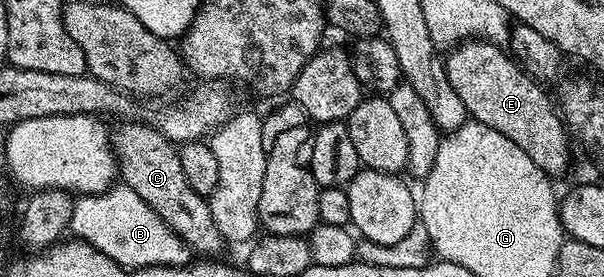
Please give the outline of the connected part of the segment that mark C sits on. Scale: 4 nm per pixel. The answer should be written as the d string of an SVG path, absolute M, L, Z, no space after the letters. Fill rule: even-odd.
M122 125L119 127L118 130L116 131L113 130L112 148L114 151L114 160L116 162L116 169L117 169L117 172L120 174L121 184L126 185L128 188L131 188L132 191L136 191L136 194L140 195L140 197L144 199L146 203L148 203L148 207L152 207L152 209L156 211L156 213L160 215L160 217L164 219L164 221L168 223L168 225L172 227L173 230L177 231L178 236L183 239L183 242L189 248L190 246L194 247L196 250L202 252L202 253L199 253L202 255L219 254L216 252L218 252L221 249L221 247L222 248L224 247L224 242L222 240L222 236L218 231L216 231L216 227L212 223L209 202L207 201L207 198L202 197L196 191L192 191L192 187L190 186L190 184L188 183L188 179L184 175L184 169L180 167L180 161L178 159L178 149L176 148L175 142L170 141L169 138L167 138L165 134L162 133L161 128L154 126L154 129L153 129L153 127L150 125Z

